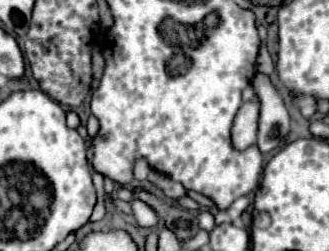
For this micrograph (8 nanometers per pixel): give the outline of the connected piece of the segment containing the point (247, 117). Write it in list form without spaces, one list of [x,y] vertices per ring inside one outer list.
[[[247,101],[239,107],[233,127],[231,127],[231,143],[237,151],[245,151],[247,147],[257,143],[257,117],[259,117],[259,101]]]

